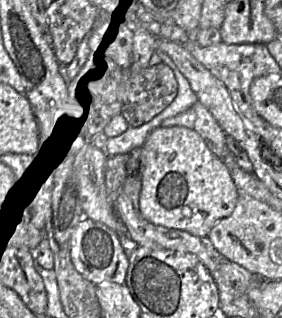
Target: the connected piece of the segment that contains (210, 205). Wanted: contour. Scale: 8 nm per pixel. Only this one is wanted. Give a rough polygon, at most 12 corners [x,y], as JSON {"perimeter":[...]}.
{"perimeter":[[160,127],[140,153],[139,211],[205,238],[239,192],[185,127]]}

